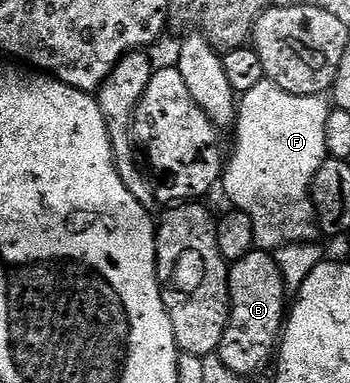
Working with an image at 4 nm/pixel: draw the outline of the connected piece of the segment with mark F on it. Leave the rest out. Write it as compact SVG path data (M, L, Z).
M268 79L259 81L255 89L247 89L237 104L237 144L233 156L228 156L223 171L225 195L238 212L251 219L254 244L260 250L273 253L278 247L312 243L318 238L317 217L313 213L311 192L315 173L325 164L327 149L327 117L331 103L325 95L296 95L274 87Z

